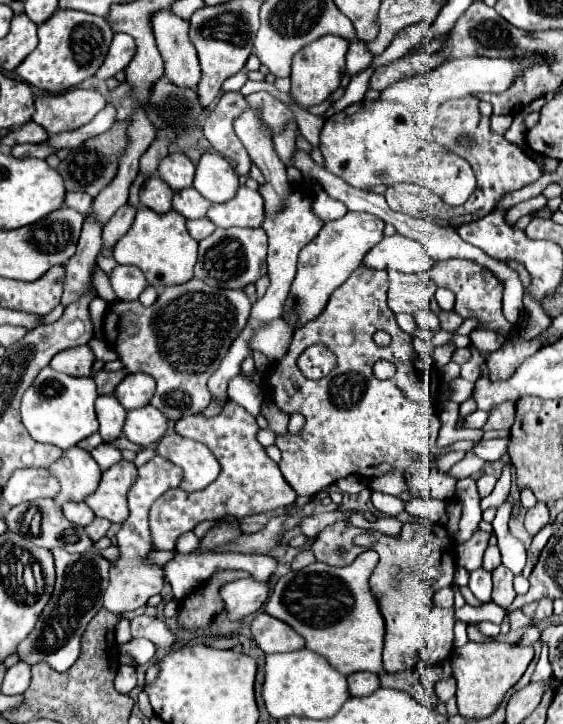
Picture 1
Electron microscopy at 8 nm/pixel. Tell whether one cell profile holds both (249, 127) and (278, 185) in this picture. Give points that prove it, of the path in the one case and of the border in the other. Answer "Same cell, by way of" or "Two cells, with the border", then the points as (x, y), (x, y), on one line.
Same cell, by way of (265, 154)

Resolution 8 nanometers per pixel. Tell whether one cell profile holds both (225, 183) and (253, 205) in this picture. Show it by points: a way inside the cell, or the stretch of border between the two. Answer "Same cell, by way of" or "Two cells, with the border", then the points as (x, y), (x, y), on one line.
Two cells, with the border (211, 203), (229, 202), (230, 200), (232, 200), (232, 198), (234, 198), (234, 196), (236, 196), (236, 194), (238, 193), (238, 188), (241, 186)

